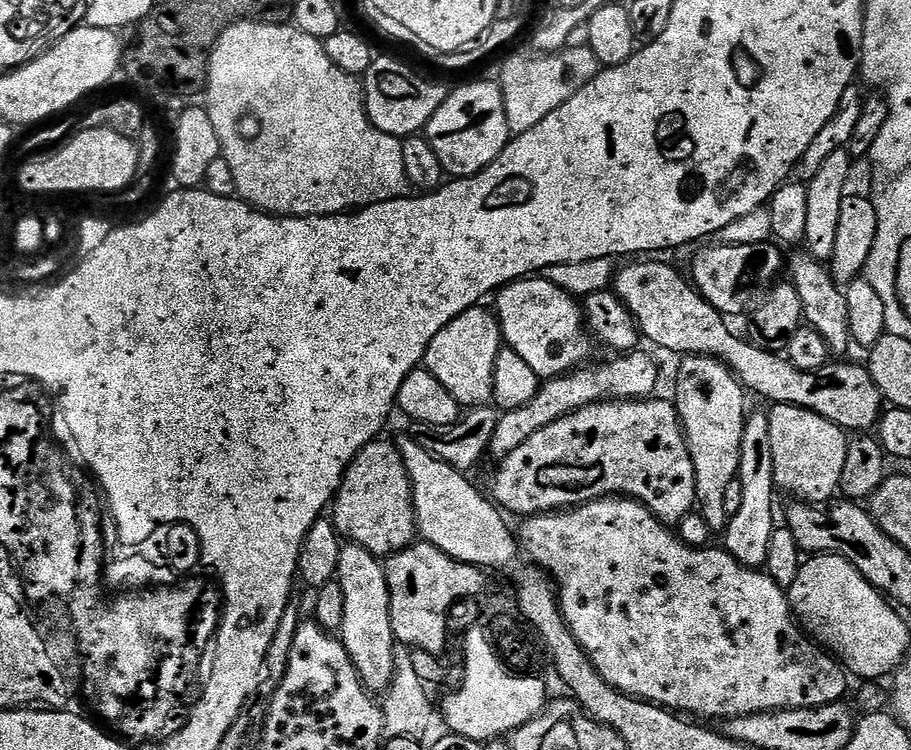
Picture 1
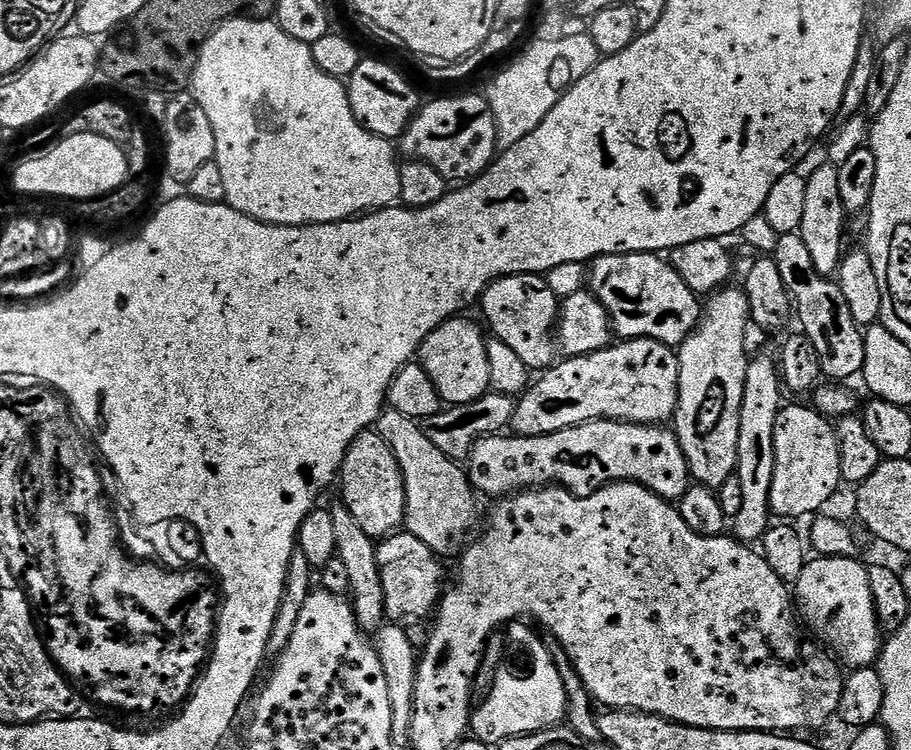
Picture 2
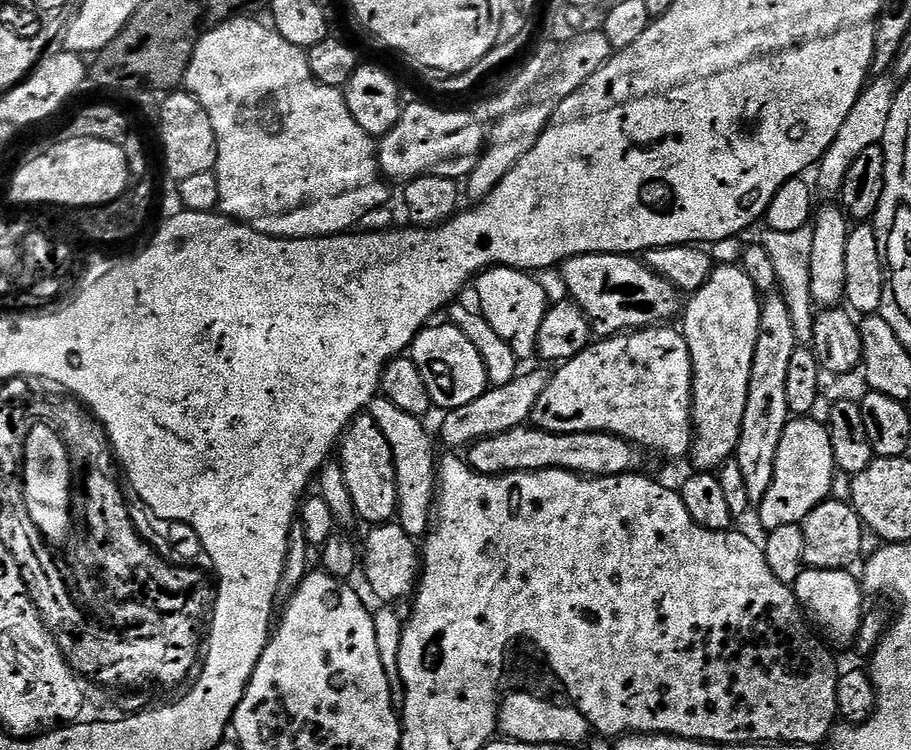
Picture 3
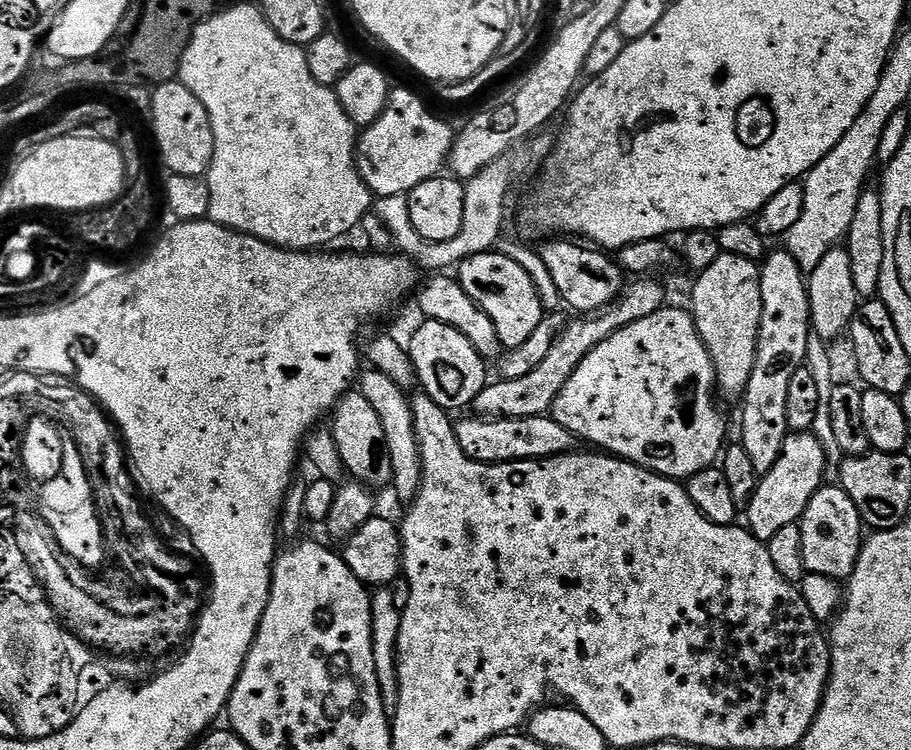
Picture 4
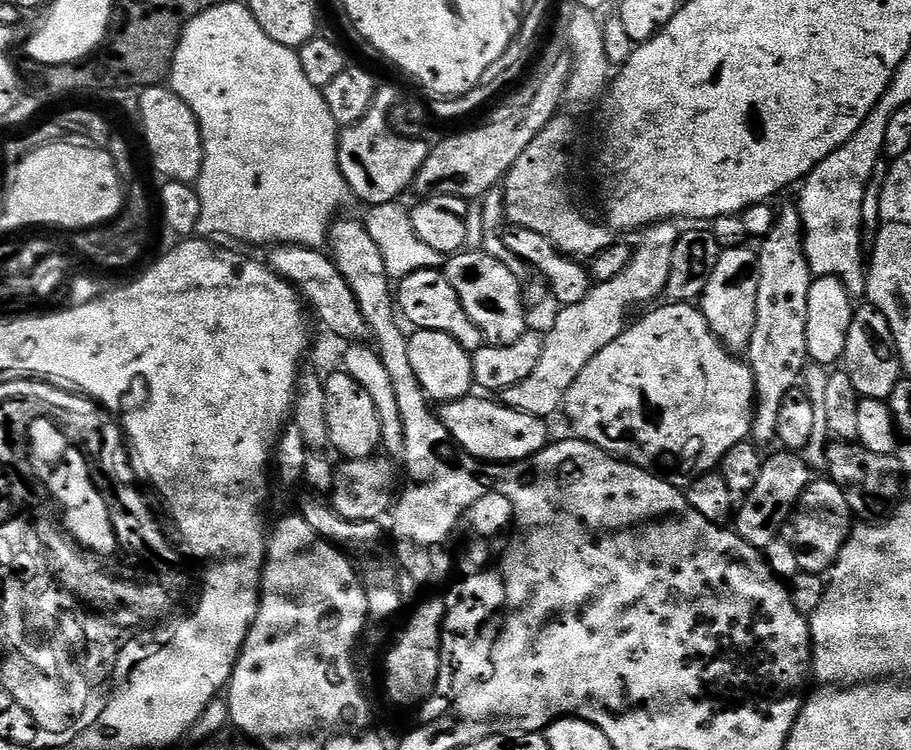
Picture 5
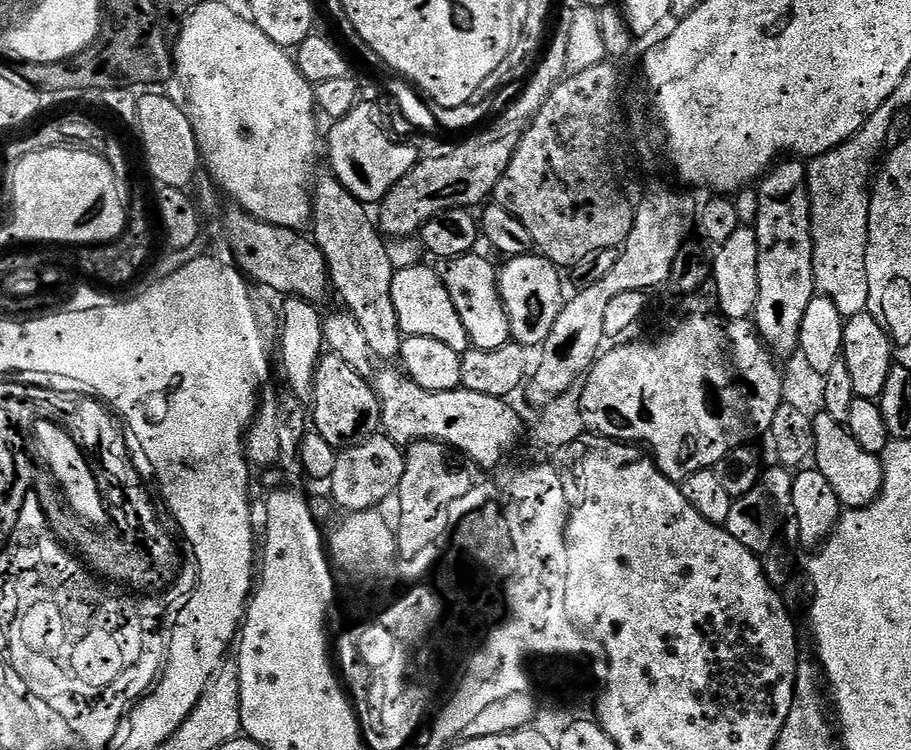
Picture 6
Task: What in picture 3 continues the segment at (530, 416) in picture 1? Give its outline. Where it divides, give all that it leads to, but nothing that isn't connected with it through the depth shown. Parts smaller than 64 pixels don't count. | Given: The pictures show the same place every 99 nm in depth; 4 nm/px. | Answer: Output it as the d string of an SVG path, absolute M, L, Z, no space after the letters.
M653 326L650 328L637 328L629 330L618 336L597 339L589 343L574 358L563 361L560 368L555 373L549 375L548 385L542 394L538 394L538 400L534 402L534 408L530 417L531 423L535 427L541 428L544 432L611 432L613 436L623 436L625 440L641 449L653 448L656 452L661 452L664 456L684 456L687 457L692 450L692 359L690 350L686 346L686 338L679 327Z

